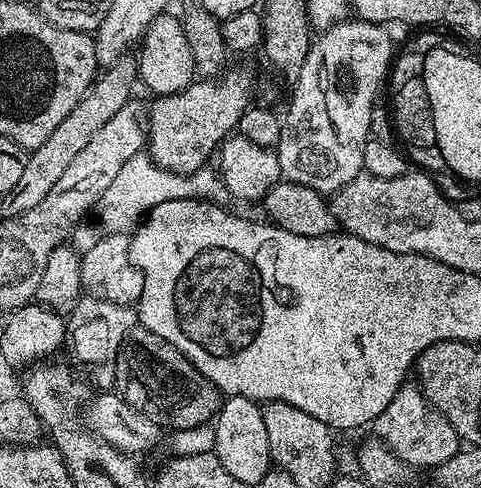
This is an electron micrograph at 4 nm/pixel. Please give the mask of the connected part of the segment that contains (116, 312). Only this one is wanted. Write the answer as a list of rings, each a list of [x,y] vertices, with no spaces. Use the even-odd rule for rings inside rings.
[[[94,294],[80,296],[77,306],[69,313],[69,319],[67,320],[67,331],[69,335],[65,344],[68,349],[71,347],[72,358],[70,357],[70,359],[76,365],[79,363],[87,371],[87,376],[96,384],[96,389],[111,390],[116,387],[115,359],[119,357],[119,348],[122,346],[124,338],[129,335],[132,328],[136,327],[136,324],[137,312],[134,307],[126,304],[114,304],[108,300],[104,300],[102,296]]]

